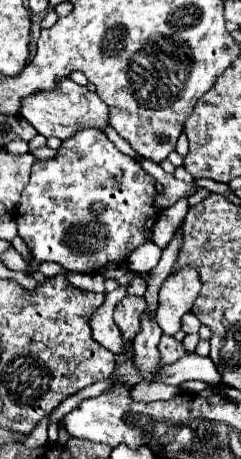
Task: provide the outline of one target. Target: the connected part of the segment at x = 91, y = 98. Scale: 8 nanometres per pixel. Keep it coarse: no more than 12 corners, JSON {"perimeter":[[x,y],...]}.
{"perimeter":[[72,79],[24,97],[20,115],[62,141],[102,129],[108,107]]}

